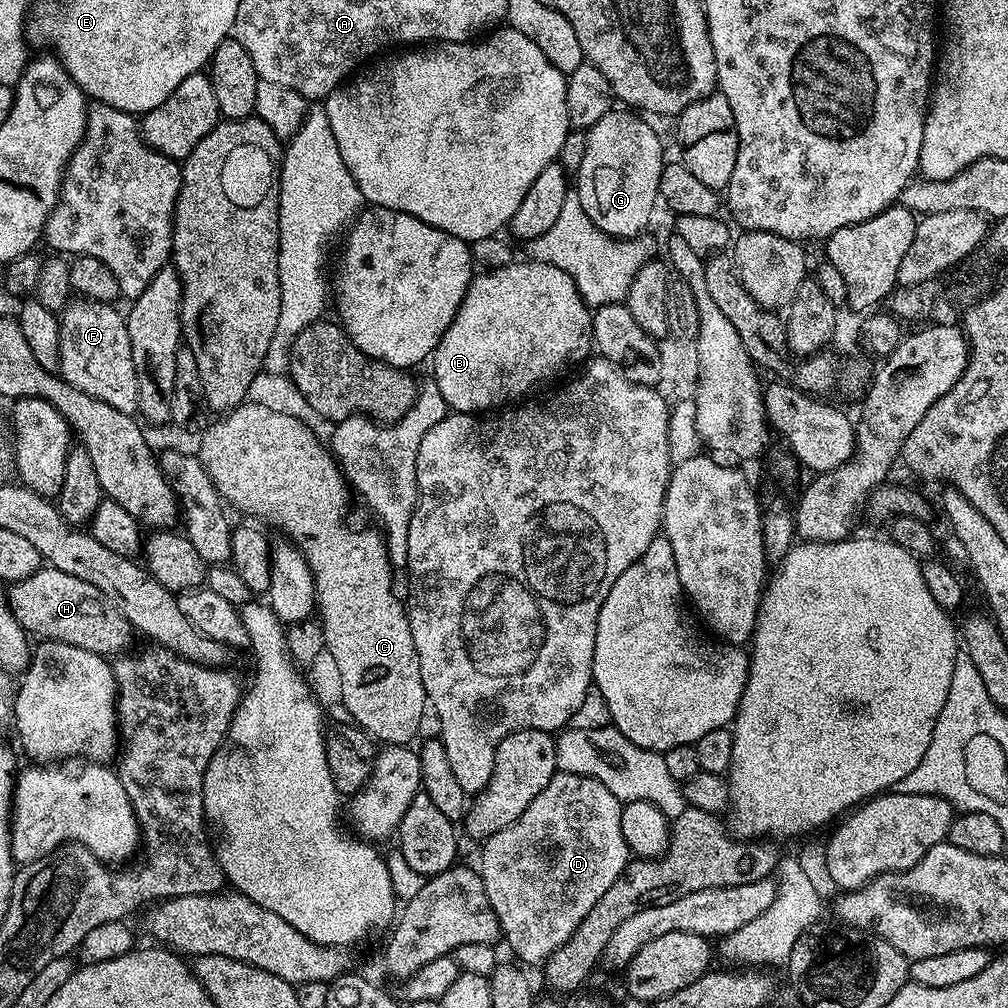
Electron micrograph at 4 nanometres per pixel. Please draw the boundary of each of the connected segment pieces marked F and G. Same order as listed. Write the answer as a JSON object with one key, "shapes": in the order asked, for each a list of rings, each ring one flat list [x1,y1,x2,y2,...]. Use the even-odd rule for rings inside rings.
{"shapes":[[[76,298,64,309,59,321,59,375,70,382,70,386,78,386,78,390,114,406,114,410,133,415,140,407,140,399,125,313,111,303]],[[609,110,598,122,587,129,587,142,581,168,574,174,574,191,582,202,582,210,590,214,590,222,607,236,627,238,639,236,652,220,652,211,658,206,659,186,666,163,660,136,647,124,643,115,632,110]]]}

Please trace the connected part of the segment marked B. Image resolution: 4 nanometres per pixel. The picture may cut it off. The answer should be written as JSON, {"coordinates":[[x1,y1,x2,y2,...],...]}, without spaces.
{"coordinates":[[524,258,521,264,513,262,508,265,502,265,500,268,484,270,480,273,473,275,470,286,464,295,462,306,454,318,454,322,450,322,446,334,441,338,440,344,433,350,430,357,430,365,432,364,431,379,435,380,438,390,442,390,442,398,446,398,449,409,452,412,484,414,489,410,500,410,505,406,511,405,513,402,523,401,527,397,524,396,527,392,534,391,539,384,544,384,551,376,558,375,567,364,577,363,576,365,579,365,581,362,587,361,594,348,592,343,593,309,584,303,584,299,580,297,580,291,574,282,574,278,570,278,570,274,566,274,566,270,558,270,558,266,550,266,546,262]]}

